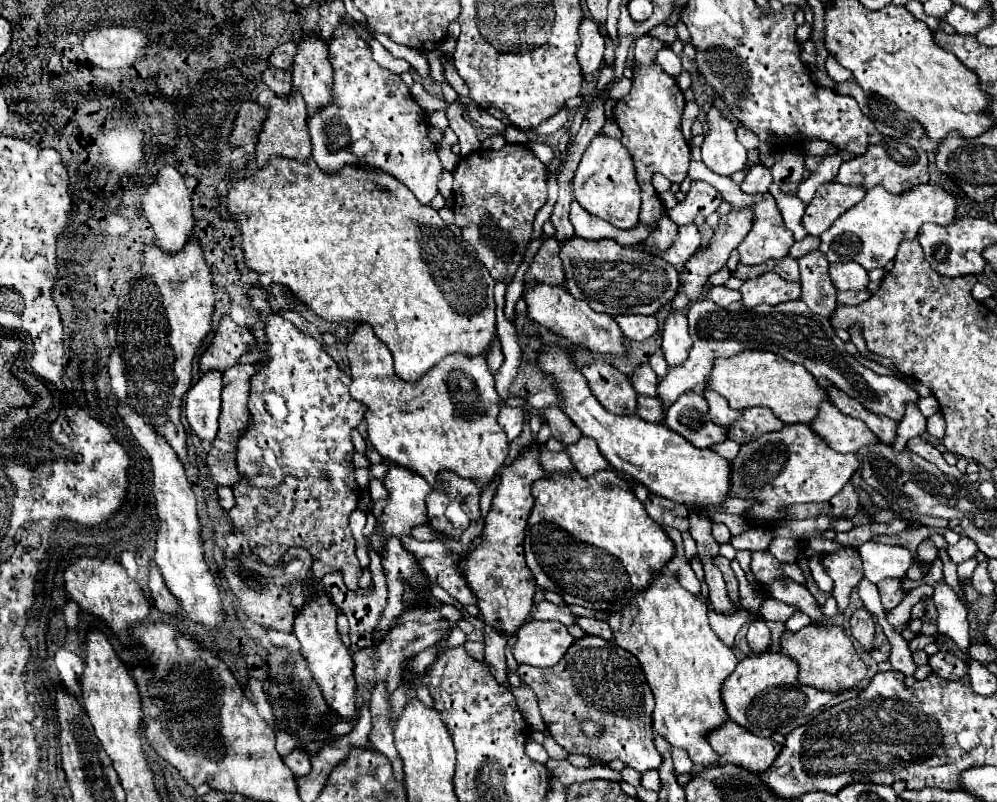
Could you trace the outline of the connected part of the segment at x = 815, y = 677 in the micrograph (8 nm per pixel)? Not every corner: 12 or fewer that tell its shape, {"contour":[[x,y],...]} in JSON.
{"contour":[[838,626],[782,636],[798,680],[824,692],[852,690],[866,664]]}

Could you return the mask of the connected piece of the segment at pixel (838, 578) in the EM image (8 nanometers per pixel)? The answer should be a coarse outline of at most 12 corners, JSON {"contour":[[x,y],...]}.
{"contour":[[858,550],[826,554],[834,598],[842,612],[864,576]]}

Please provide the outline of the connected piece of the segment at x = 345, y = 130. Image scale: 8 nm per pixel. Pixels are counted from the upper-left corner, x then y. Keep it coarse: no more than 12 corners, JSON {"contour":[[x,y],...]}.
{"contour":[[346,24],[328,50],[334,102],[308,118],[326,174],[368,138],[422,204],[444,166],[426,112]]}

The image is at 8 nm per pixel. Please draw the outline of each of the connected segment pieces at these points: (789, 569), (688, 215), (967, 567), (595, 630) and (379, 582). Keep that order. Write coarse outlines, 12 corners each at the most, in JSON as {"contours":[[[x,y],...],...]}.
{"contours":[[[768,550],[752,552],[750,572],[760,588],[776,578],[806,586],[798,564],[784,564]],[[694,180],[682,202],[666,214],[678,224],[716,212],[722,196]],[[976,558],[966,560],[958,566],[958,584],[964,588],[974,568]],[[576,618],[582,630],[588,634],[612,640],[610,626],[594,618]],[[370,546],[372,594],[350,592],[340,570],[322,578],[330,600],[346,614],[352,654],[372,646],[386,606],[386,578]]]}

